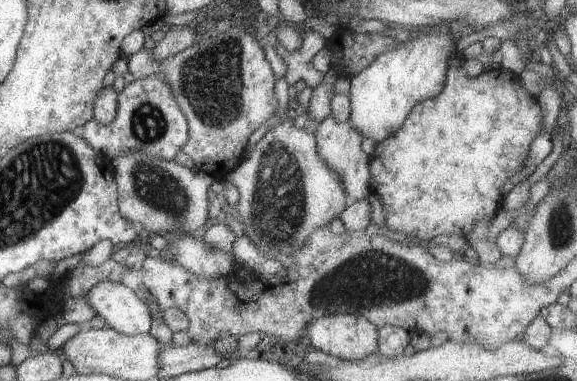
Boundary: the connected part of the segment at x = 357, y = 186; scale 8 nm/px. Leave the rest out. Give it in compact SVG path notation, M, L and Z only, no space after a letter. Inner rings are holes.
M330 114L320 123L317 123L317 126L312 131L312 135L315 137L317 155L331 170L339 174L345 195L352 197L356 201L366 200L372 189L369 187L369 171L367 166L369 156L360 150L363 136L355 129L352 129L348 120L340 123Z

